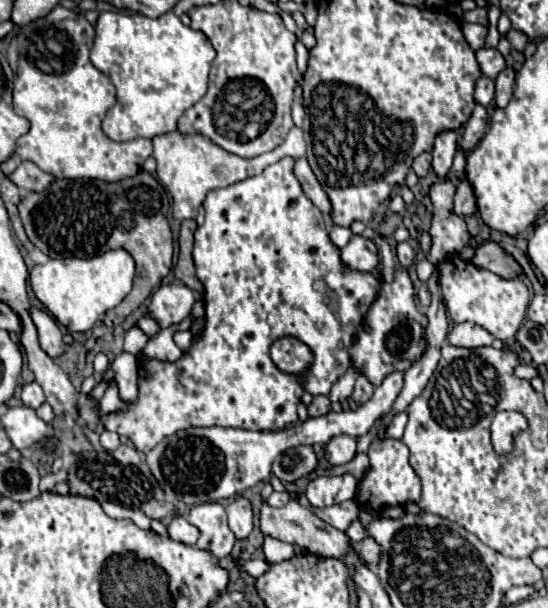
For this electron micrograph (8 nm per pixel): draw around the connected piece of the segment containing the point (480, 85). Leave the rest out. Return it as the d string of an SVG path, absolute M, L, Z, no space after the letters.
M481 76L475 84L475 102L487 106L495 98L495 82L487 76Z

